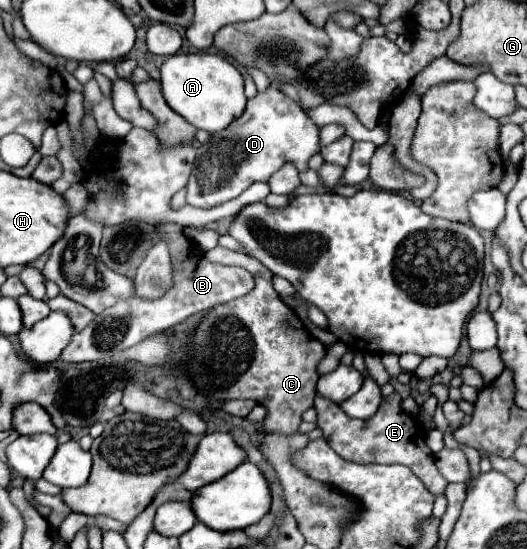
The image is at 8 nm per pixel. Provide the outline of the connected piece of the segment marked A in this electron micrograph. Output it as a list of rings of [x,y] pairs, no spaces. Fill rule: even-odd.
[[[191,53],[191,55],[171,55],[161,67],[163,97],[167,105],[185,117],[197,129],[209,133],[223,131],[245,111],[247,97],[243,93],[243,75],[227,59],[211,53]]]

